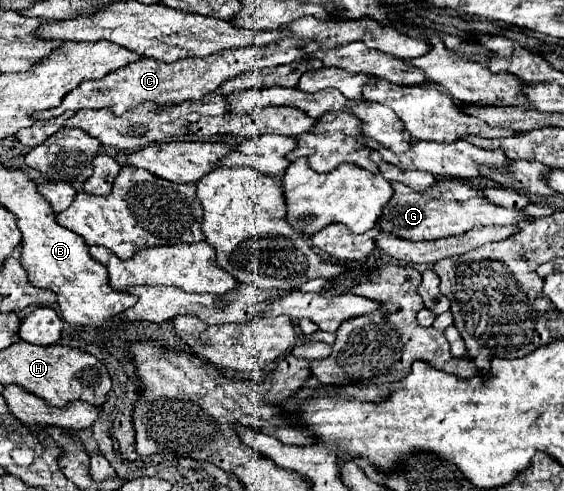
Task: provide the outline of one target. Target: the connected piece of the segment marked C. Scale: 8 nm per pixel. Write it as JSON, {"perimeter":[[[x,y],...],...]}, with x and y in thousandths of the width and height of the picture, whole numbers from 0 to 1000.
{"perimeter":[[[441,94],[438,102],[395,102],[392,110],[378,110],[371,118],[328,118],[314,122],[307,130],[293,130],[285,122],[271,118],[254,118],[246,126],[236,126],[215,143],[204,143],[200,151],[190,151],[179,163],[158,163],[144,167],[133,183],[126,183],[101,220],[80,224],[66,232],[62,244],[87,244],[101,240],[119,224],[176,224],[176,220],[193,220],[204,236],[215,236],[236,216],[271,208],[278,216],[310,216],[321,208],[353,208],[363,191],[381,187],[395,163],[406,163],[427,147],[441,143],[463,143],[480,134],[480,94]]]}

